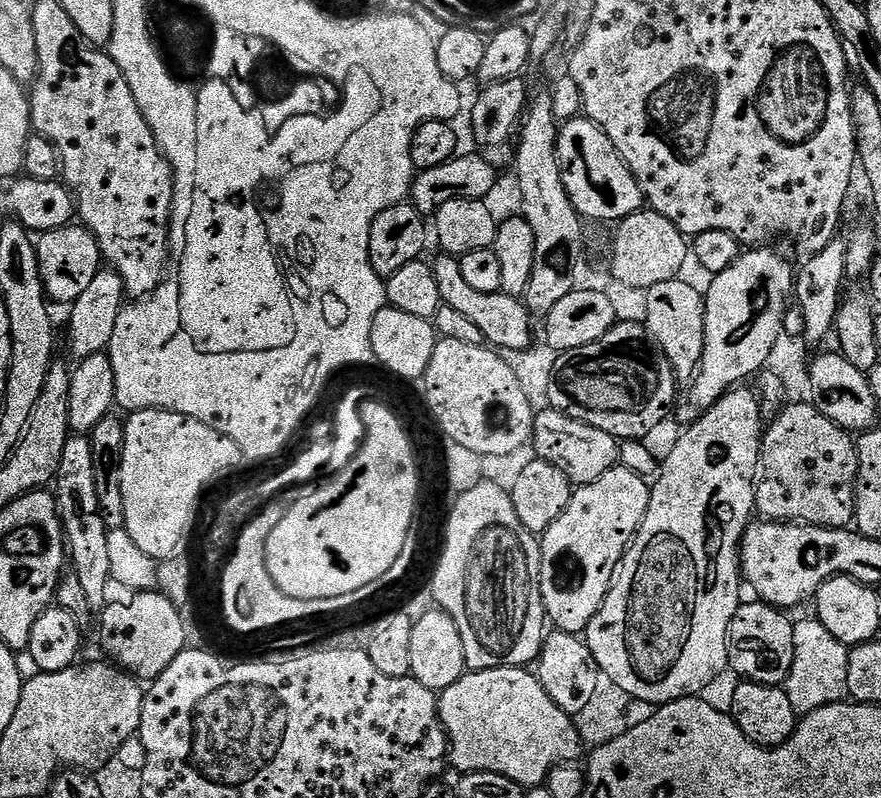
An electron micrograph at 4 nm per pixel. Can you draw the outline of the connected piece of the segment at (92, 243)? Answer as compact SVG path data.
M76 222L66 228L39 233L36 253L44 290L53 305L71 306L75 300L82 298L90 282L94 282L96 275L102 271L100 243L90 229Z

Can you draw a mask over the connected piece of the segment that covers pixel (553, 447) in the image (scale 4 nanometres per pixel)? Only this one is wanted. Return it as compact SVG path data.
M551 406L545 409L545 412L537 411L532 421L531 447L536 447L535 455L539 459L550 462L550 466L558 466L558 470L562 470L573 485L594 482L594 478L602 478L606 470L620 464L620 444L615 436L606 434L606 430L578 422Z

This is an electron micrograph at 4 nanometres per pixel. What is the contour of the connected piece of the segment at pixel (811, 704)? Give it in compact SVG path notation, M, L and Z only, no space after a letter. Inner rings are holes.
M809 618L795 621L794 666L790 666L790 674L782 687L797 717L809 716L814 710L822 710L822 706L839 704L849 699L846 682L849 651L849 645L838 642L838 638L834 638L834 634L830 634L830 630L826 630L820 620Z

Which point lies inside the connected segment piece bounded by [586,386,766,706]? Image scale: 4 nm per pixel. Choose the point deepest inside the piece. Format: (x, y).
(662, 632)

